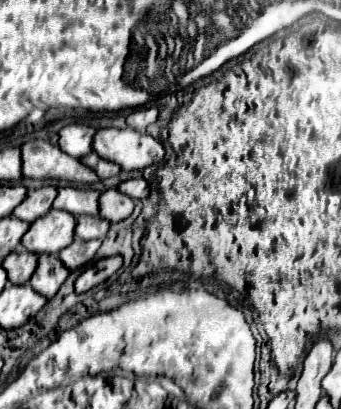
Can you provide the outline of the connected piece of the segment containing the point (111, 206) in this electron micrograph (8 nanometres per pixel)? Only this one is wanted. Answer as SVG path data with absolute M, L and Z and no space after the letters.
M106 189L100 195L100 217L110 223L126 219L134 211L134 201L128 195L122 195L118 189Z

